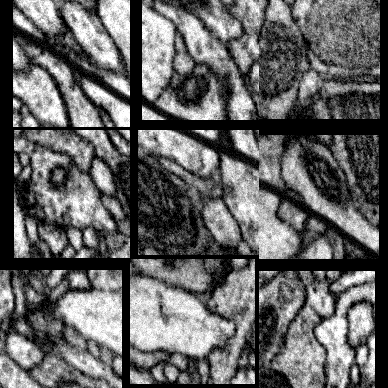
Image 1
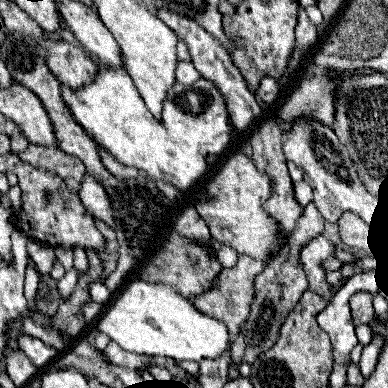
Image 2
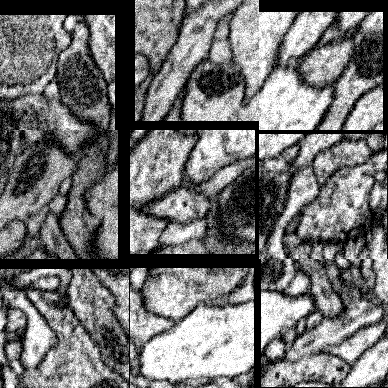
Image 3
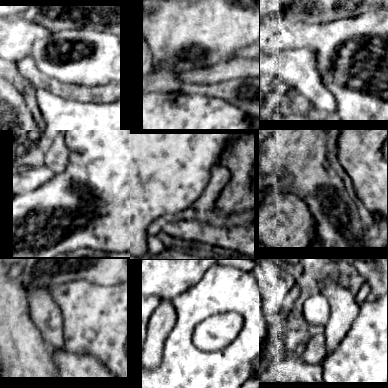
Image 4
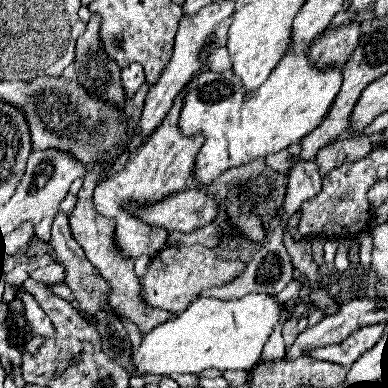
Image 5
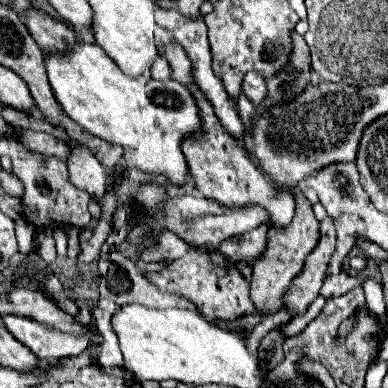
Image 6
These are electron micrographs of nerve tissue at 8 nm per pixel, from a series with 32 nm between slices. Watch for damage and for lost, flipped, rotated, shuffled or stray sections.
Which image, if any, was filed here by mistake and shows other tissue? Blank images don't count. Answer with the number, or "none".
4

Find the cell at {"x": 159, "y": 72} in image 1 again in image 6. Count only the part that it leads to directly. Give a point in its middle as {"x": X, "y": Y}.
{"x": 123, "y": 24}

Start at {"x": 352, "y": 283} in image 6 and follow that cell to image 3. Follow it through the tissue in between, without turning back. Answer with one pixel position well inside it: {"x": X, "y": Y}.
{"x": 49, "y": 283}

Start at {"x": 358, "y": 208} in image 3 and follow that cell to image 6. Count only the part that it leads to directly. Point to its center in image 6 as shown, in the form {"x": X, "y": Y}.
{"x": 48, "y": 200}

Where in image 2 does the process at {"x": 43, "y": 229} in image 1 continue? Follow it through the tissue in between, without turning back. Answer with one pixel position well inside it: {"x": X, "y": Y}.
{"x": 42, "y": 255}

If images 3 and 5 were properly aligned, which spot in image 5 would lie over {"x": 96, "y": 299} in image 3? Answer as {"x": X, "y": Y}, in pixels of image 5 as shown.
{"x": 97, "y": 290}

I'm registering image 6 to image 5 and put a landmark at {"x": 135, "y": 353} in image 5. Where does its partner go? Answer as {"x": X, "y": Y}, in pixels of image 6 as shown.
{"x": 250, "y": 362}

